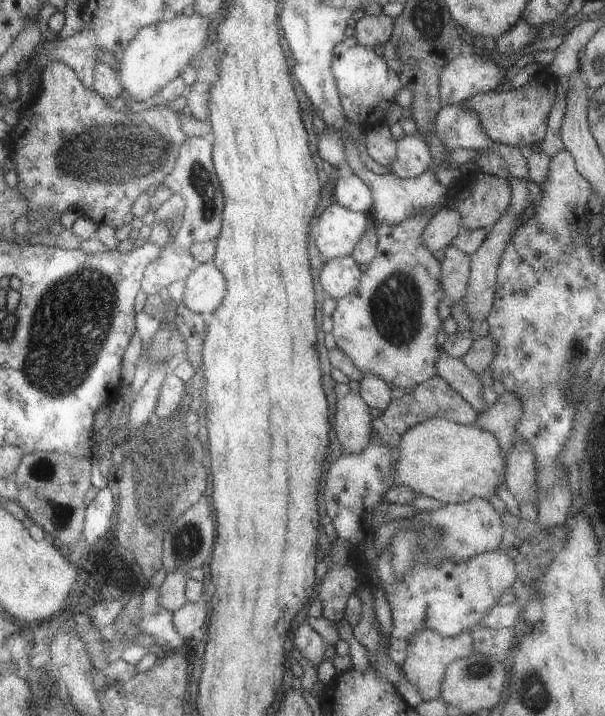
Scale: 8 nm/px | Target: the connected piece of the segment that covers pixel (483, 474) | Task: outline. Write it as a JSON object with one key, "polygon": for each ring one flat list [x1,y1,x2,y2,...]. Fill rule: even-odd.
{"polygon":[[431,418,425,422,419,422,411,428,407,428,399,442,395,444,395,460,391,464,389,478,393,486,407,486,411,488,419,498,433,498,443,504,459,504,471,498,487,500,491,494,495,494,495,488,503,484,503,452,499,450,497,440,475,426,459,426,451,424,449,420]]}

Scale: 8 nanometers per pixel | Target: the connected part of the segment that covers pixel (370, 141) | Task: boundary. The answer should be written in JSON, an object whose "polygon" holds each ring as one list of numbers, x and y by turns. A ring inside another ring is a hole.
{"polygon":[[379,124,365,134,365,152,375,164,389,168,397,152,397,142,391,138,389,126]]}

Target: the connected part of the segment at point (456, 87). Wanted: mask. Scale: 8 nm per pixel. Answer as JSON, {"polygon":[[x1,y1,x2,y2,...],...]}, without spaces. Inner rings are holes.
{"polygon":[[459,54,449,60,439,74,439,106,461,104,477,92,493,92,505,82,505,72,479,54]]}

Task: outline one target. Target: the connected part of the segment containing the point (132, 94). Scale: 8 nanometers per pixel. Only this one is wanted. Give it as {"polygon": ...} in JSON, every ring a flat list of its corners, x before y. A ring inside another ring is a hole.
{"polygon":[[177,14,167,22,157,22,141,28,119,56,117,76,125,100,143,102,149,100,153,94,159,94,159,90,169,80,183,74,191,66,191,58,205,48,207,36,209,18,203,18,199,14]]}

